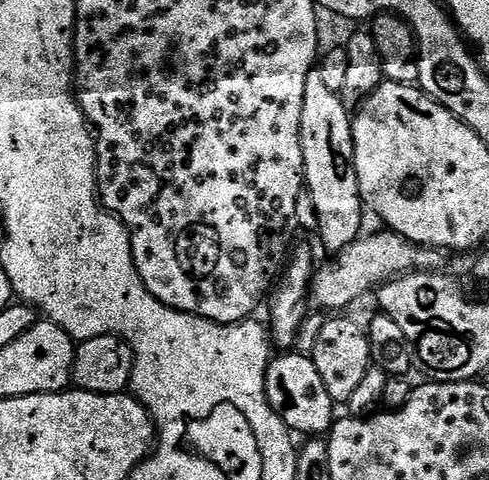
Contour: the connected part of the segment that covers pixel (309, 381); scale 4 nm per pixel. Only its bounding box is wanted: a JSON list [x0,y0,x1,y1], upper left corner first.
[266,351,336,435]

